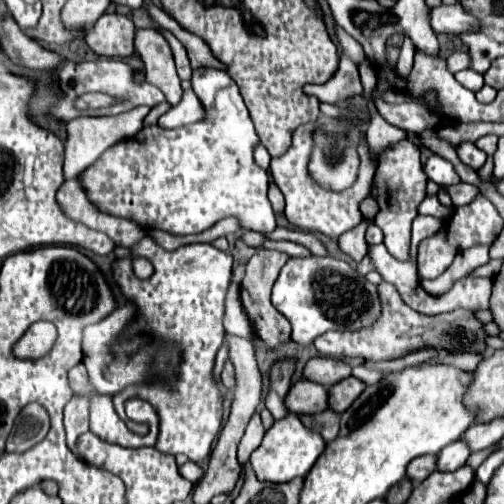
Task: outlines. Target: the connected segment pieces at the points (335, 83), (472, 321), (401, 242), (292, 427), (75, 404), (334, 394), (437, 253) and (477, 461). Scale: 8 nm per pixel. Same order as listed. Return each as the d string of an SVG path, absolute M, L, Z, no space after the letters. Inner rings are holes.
M342 54L338 72L322 86L306 84L304 86L304 94L316 96L320 102L330 102L330 104L336 104L336 102L346 100L346 98L358 98L362 94L362 84L360 84L358 68L354 66L354 62L350 62Z
M382 282L378 284L380 294L382 294L382 318L378 320L378 326L372 326L370 330L360 330L360 332L326 332L320 338L314 340L316 350L322 356L334 356L334 358L354 358L354 360L364 360L364 362L384 362L384 360L398 360L404 358L406 354L424 350L424 348L438 348L446 350L450 354L456 352L468 352L474 350L478 354L486 354L488 344L486 344L486 330L484 324L466 310L456 310L456 312L446 312L438 316L426 316L418 314L412 310L398 290Z
M400 140L386 146L380 152L378 168L376 168L374 184L372 184L372 194L378 202L378 214L374 218L374 224L384 232L384 246L398 260L408 258L410 226L412 226L414 216L418 214L420 202L426 198L426 182L428 178L422 170L420 148L414 142Z
M288 414L286 418L274 422L274 426L266 432L262 444L252 452L250 464L260 480L290 482L296 476L306 476L314 462L318 460L318 456L324 452L324 448L326 442L318 432L306 428L296 414Z
M72 398L66 408L64 408L64 426L66 426L66 438L68 438L68 446L70 450L82 460L78 448L76 448L76 440L82 432L88 430L88 402L86 398Z
M354 376L334 384L330 388L330 402L332 402L332 410L336 412L344 412L350 408L350 404L364 392L366 384Z
M440 230L436 236L422 240L420 246L418 246L418 274L422 278L438 278L454 262L456 252L446 242L446 230Z
M493 445L487 449L474 452L469 456L465 466L470 466L473 470L476 470L490 454L498 451L499 449L500 448L496 445Z

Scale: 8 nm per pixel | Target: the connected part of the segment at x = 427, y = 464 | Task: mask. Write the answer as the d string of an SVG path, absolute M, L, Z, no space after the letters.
M418 456L408 466L408 478L418 484L426 480L434 470L436 470L436 456Z

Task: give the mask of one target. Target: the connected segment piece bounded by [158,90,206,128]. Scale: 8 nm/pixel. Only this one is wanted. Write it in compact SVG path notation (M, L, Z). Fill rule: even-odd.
M186 90L182 100L158 118L158 126L162 126L162 128L180 128L180 126L200 122L204 116L206 116L206 112L204 112L204 106L198 100L198 96L192 90Z

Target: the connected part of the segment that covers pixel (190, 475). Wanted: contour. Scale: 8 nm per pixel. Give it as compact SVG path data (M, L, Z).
M186 462L186 464L180 468L180 472L182 472L188 480L192 480L192 482L196 482L196 480L200 480L200 478L204 476L202 468L200 468L198 464L194 464L194 462Z

